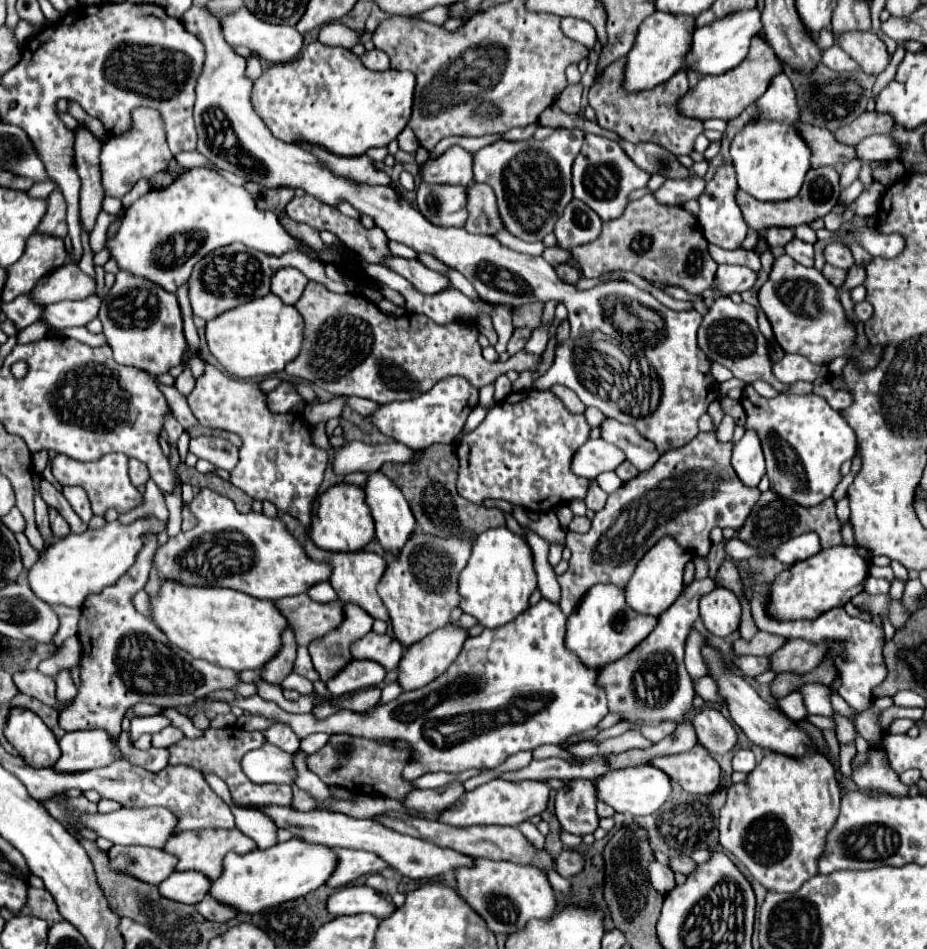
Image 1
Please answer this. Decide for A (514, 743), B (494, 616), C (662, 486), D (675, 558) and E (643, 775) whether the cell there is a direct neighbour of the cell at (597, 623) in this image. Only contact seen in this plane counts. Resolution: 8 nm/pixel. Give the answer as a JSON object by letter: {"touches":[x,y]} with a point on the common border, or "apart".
{"A":{"touches":[573,652]},"B":"apart","C":{"touches":[590,588]},"D":{"touches":[633,609]},"E":"apart"}

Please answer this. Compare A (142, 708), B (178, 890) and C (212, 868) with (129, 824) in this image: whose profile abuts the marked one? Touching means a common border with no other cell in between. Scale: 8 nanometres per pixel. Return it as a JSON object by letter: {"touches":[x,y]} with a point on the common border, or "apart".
{"A":"apart","B":"apart","C":{"touches":[166,840]}}

